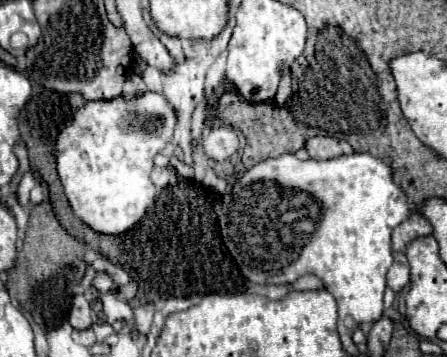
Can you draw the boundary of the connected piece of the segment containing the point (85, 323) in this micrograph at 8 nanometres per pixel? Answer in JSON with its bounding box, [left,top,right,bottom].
[68,295,92,331]

